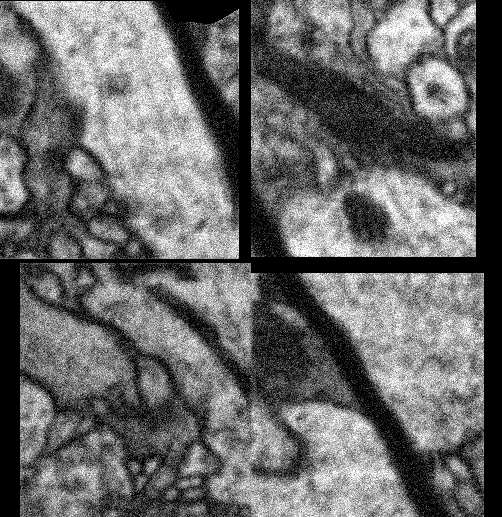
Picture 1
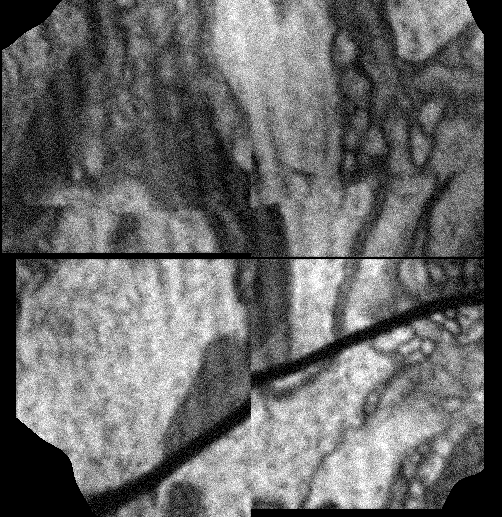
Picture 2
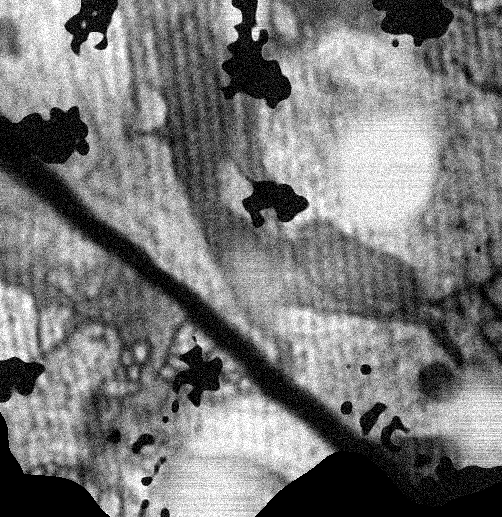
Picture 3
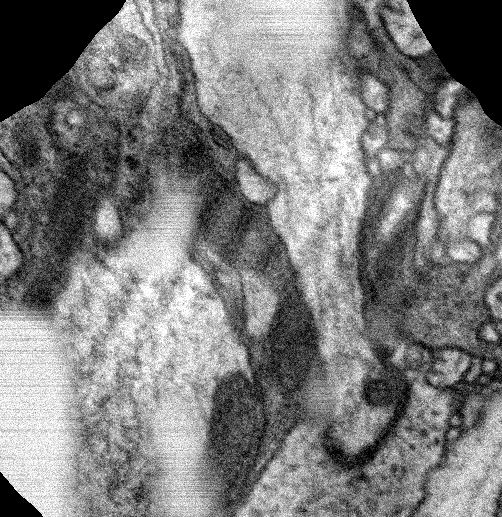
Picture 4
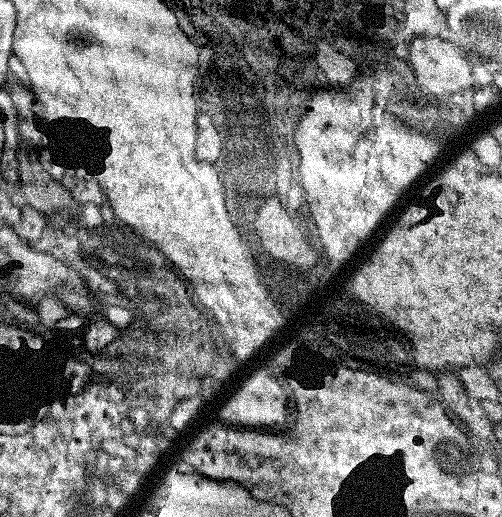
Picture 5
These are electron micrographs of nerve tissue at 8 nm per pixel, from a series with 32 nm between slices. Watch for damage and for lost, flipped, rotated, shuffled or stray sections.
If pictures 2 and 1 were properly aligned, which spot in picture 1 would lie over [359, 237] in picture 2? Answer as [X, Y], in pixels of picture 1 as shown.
[189, 308]

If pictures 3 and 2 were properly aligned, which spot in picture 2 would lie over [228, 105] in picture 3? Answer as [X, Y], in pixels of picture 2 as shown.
[186, 191]

